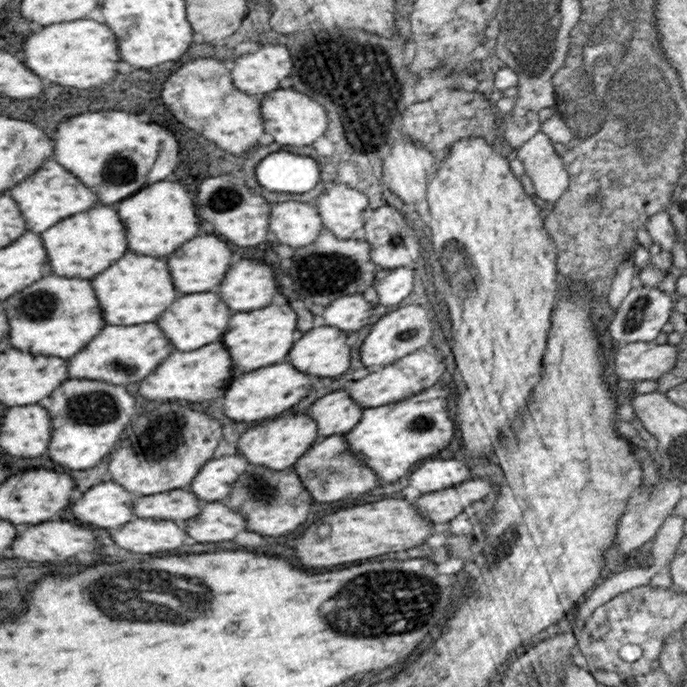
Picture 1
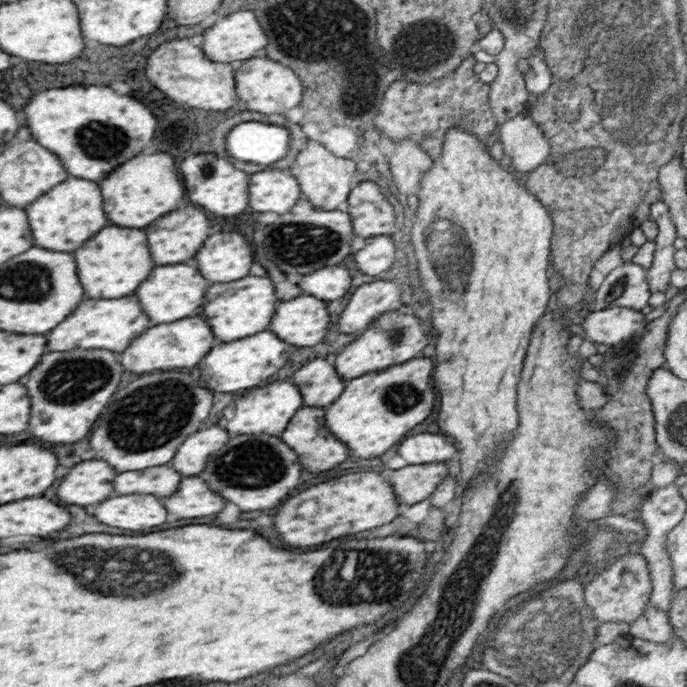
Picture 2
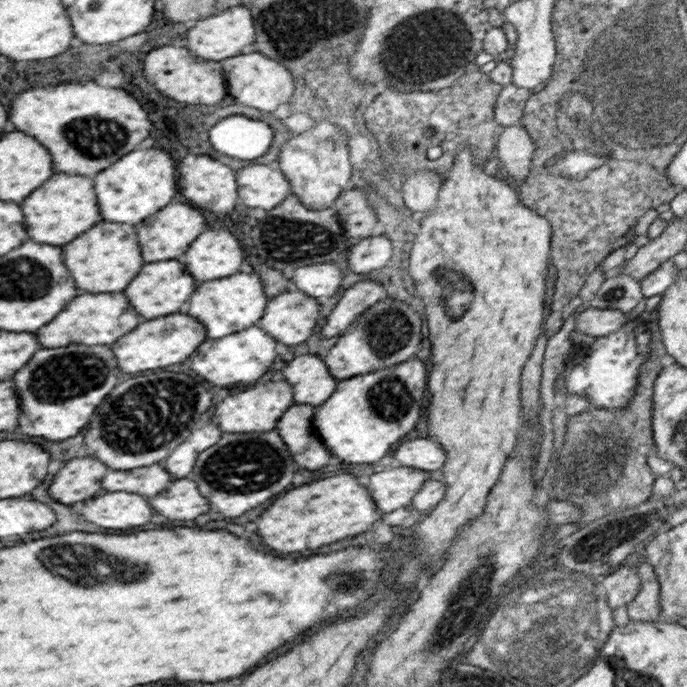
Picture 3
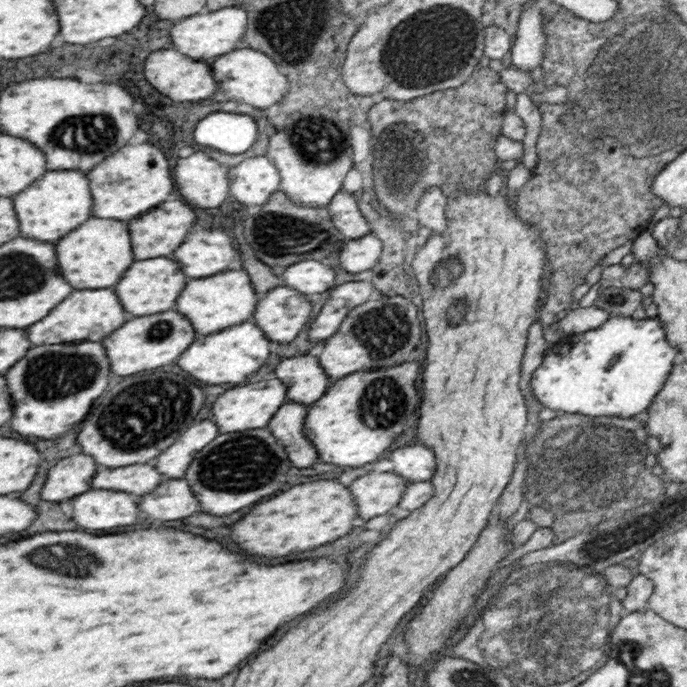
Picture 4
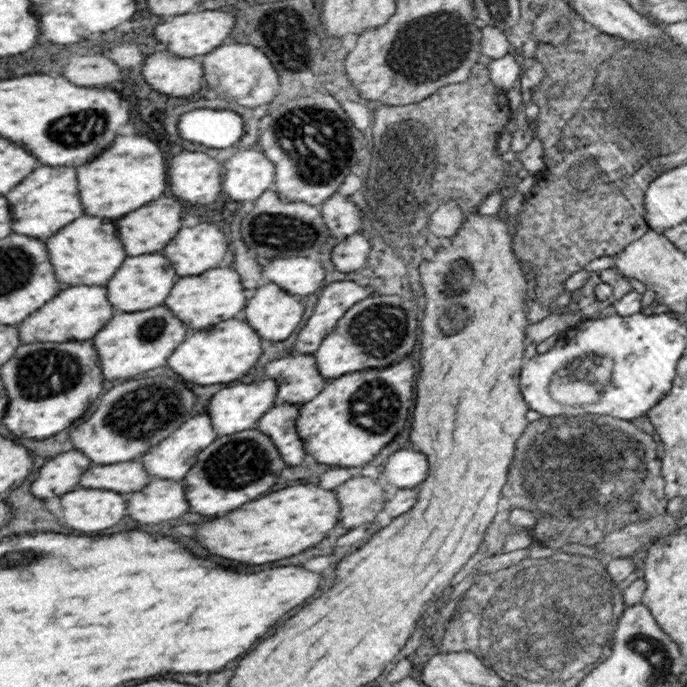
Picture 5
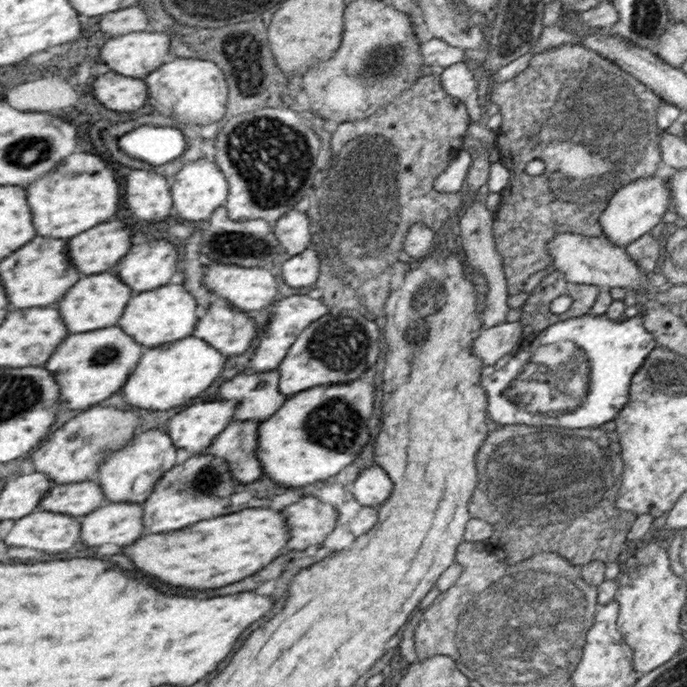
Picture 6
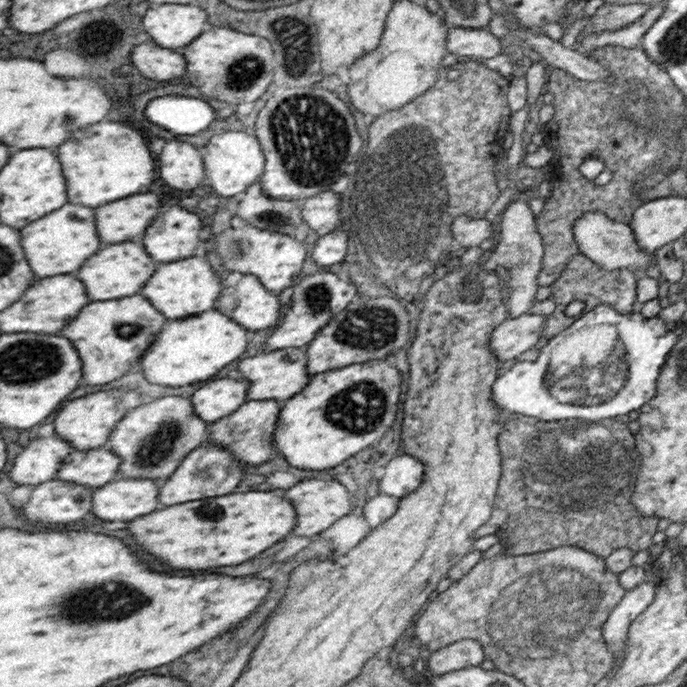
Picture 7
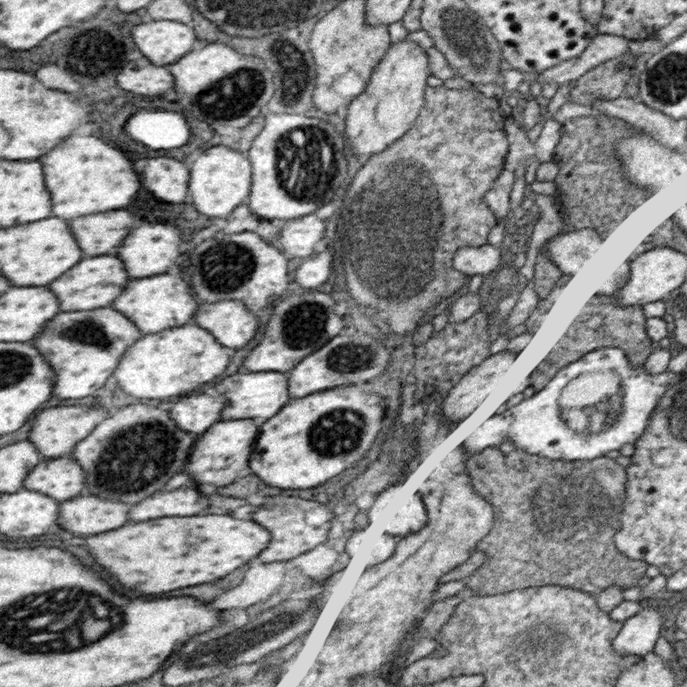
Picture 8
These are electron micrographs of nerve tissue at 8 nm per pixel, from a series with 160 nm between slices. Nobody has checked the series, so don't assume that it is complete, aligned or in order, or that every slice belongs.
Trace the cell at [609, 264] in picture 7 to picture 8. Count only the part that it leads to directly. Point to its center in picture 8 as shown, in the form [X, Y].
[581, 254]

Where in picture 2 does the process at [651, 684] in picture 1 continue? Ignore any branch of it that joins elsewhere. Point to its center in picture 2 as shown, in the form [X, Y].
[653, 625]

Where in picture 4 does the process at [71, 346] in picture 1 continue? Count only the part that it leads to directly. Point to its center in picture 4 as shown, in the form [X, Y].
[8, 273]

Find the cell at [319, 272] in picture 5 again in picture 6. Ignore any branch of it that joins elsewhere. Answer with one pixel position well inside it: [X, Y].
[251, 289]

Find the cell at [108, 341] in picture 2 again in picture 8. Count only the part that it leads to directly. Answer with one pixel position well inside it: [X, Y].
[21, 317]

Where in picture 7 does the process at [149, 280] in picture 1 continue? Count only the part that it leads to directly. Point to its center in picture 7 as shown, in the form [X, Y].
[60, 244]

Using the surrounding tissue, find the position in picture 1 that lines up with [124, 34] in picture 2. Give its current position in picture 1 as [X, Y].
[141, 57]

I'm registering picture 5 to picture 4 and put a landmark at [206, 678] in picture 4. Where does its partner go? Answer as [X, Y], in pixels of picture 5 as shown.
[206, 678]

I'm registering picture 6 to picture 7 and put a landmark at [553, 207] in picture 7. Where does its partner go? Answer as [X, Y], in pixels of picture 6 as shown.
[514, 217]

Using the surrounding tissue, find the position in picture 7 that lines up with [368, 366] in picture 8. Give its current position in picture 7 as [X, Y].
[377, 340]

